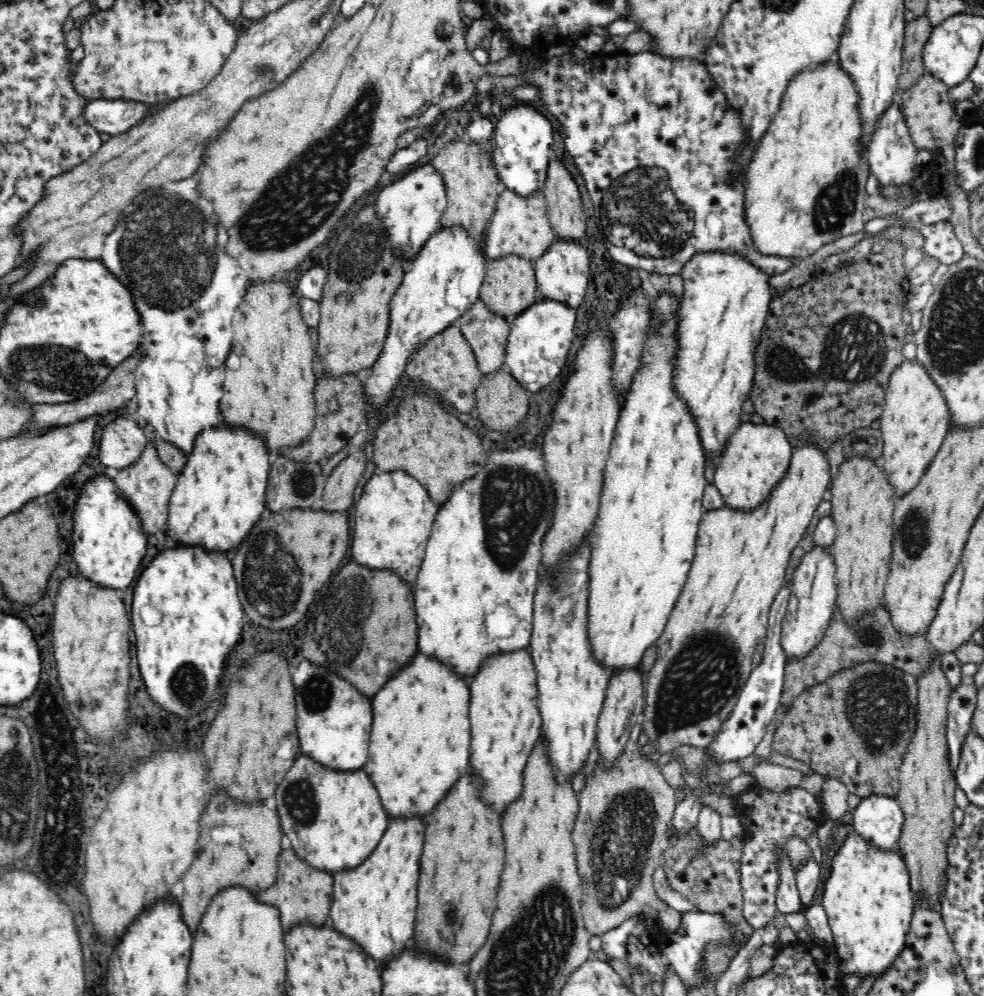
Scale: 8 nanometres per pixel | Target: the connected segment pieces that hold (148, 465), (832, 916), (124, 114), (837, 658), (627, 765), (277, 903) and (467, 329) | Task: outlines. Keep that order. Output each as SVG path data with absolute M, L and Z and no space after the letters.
M150 440L146 442L146 446L142 446L142 452L136 458L136 462L132 462L126 468L110 471L110 477L118 485L121 493L131 502L131 506L137 510L142 529L147 535L159 532L166 527L169 502L178 474L162 462Z
M853 830L844 835L832 860L830 877L824 885L821 905L825 908L832 929L832 945L842 960L841 970L844 974L857 972L866 978L872 974L880 977L902 952L913 919L914 894L905 858L900 850L882 850Z
M93 99L86 103L84 119L98 132L119 135L146 122L154 114L150 104L126 99Z
M888 606L877 607L872 612L862 612L852 622L843 618L841 610L836 608L828 630L822 640L808 652L808 656L788 656L785 665L785 677L781 703L790 704L791 700L808 686L817 685L836 676L842 670L852 670L860 664L874 662L898 668L914 677L922 675L929 666L928 641L925 635L903 634L894 628Z
M642 743L636 748L624 748L620 756L609 766L598 758L593 770L586 774L584 786L579 792L579 810L573 826L572 840L574 841L577 871L582 881L581 911L584 924L591 935L603 935L616 928L633 916L646 914L658 928L666 934L678 930L680 913L658 898L652 874L661 866L662 850L668 844L668 828L677 806L674 788L662 774L658 760L652 760L642 752Z
M284 850L278 858L278 875L274 884L260 889L258 900L273 904L281 914L281 923L285 930L290 930L298 922L325 924L330 921L329 912L333 901L333 875L322 868L312 868L308 861L296 856L292 850Z
M478 298L456 323L470 343L483 374L498 372L498 368L505 366L506 343L511 326L504 316L492 312Z

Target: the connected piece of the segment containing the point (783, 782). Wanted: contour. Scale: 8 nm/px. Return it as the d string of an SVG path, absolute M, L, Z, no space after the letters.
M759 762L754 767L755 780L761 788L780 794L799 785L804 776L801 771L784 768L779 764Z

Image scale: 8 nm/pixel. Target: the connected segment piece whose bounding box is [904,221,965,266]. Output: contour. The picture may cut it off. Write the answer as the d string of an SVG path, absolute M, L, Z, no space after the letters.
M940 221L936 224L906 223L904 226L915 228L924 237L926 256L938 260L939 264L949 266L965 255L962 243L948 221Z

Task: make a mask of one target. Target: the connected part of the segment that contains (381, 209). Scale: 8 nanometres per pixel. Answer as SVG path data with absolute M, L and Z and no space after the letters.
M431 163L412 167L398 176L397 180L384 186L376 200L376 214L385 226L390 244L397 248L406 264L420 252L422 244L436 232L447 206L446 185L442 175Z

